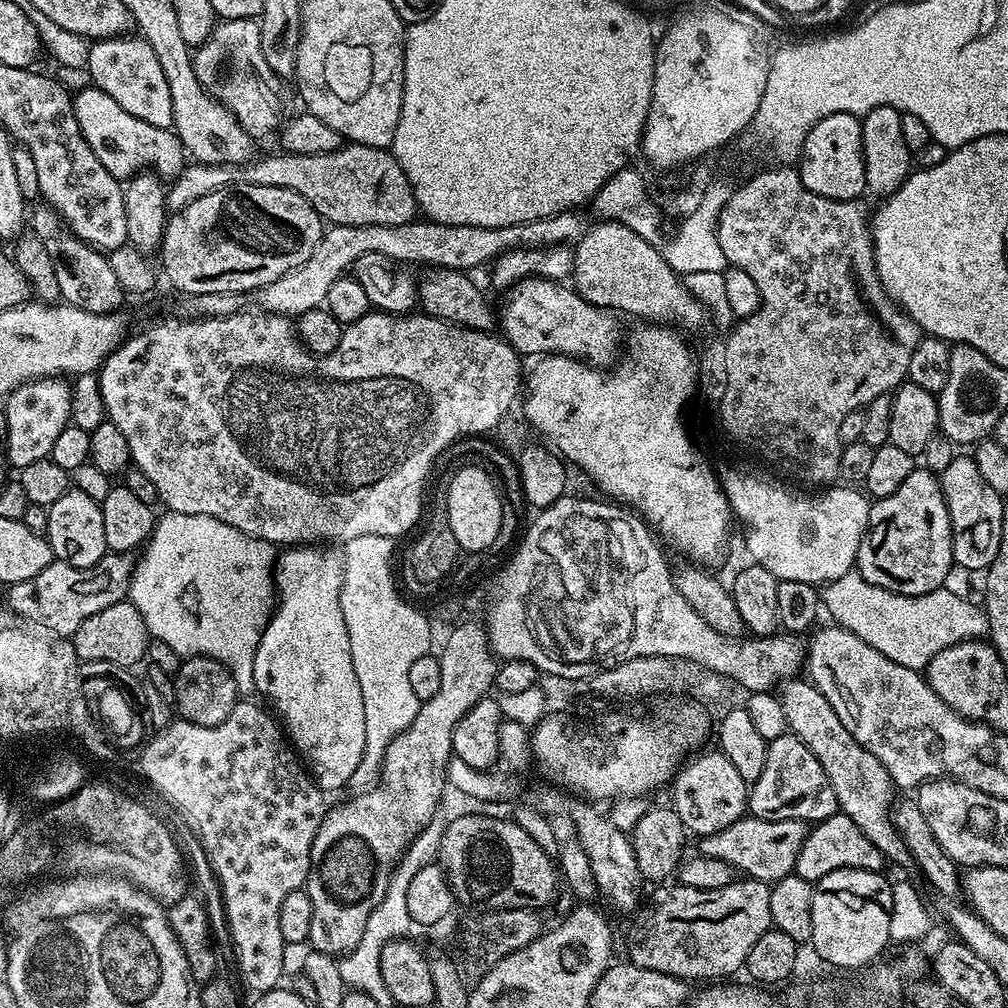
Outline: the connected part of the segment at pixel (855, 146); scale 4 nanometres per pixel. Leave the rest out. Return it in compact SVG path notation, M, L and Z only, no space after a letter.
M832 112L808 130L798 157L798 171L806 190L814 190L814 194L822 194L822 198L835 200L860 200L865 195L868 183L860 121L860 116L851 116L849 112Z

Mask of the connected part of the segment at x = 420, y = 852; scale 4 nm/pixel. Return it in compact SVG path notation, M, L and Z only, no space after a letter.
M429 826L416 837L408 846L408 851L400 857L397 865L392 870L392 877L388 883L386 894L382 902L370 914L370 920L366 922L366 930L362 930L362 942L352 952L339 957L338 963L342 970L342 978L345 985L352 990L377 990L383 989L382 970L379 963L382 957L382 948L390 940L399 940L407 937L408 931L414 928L410 918L410 909L406 906L406 892L410 890L410 882L414 874L422 870L422 866L433 863L440 851L441 829L436 826Z

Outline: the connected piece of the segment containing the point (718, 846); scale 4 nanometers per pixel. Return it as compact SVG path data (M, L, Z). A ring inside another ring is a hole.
M748 814L738 822L726 826L726 830L718 830L714 834L703 837L699 841L699 855L718 858L726 862L737 873L745 877L761 880L771 885L777 880L793 875L796 870L796 859L802 844L806 842L810 824L807 820L763 820Z

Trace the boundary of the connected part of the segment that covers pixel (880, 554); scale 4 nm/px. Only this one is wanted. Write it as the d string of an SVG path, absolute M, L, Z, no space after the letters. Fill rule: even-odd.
M920 466L916 471L886 498L875 501L868 510L868 529L864 532L862 542L858 546L855 571L874 586L882 586L891 592L903 596L921 596L944 586L946 574L953 571L952 559L952 523L946 506L946 498L940 489L940 482L935 472Z

